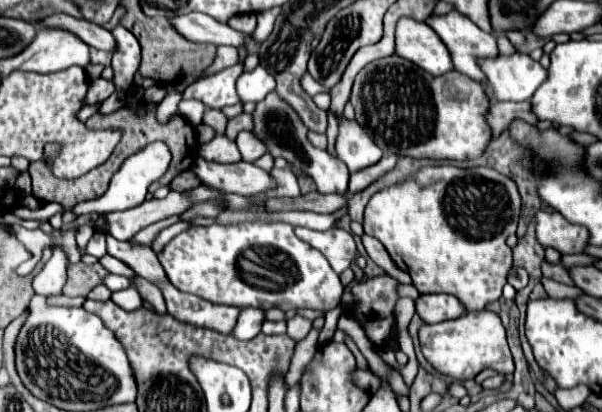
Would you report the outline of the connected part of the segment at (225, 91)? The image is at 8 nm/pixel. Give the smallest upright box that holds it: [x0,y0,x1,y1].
[184,48,247,108]

